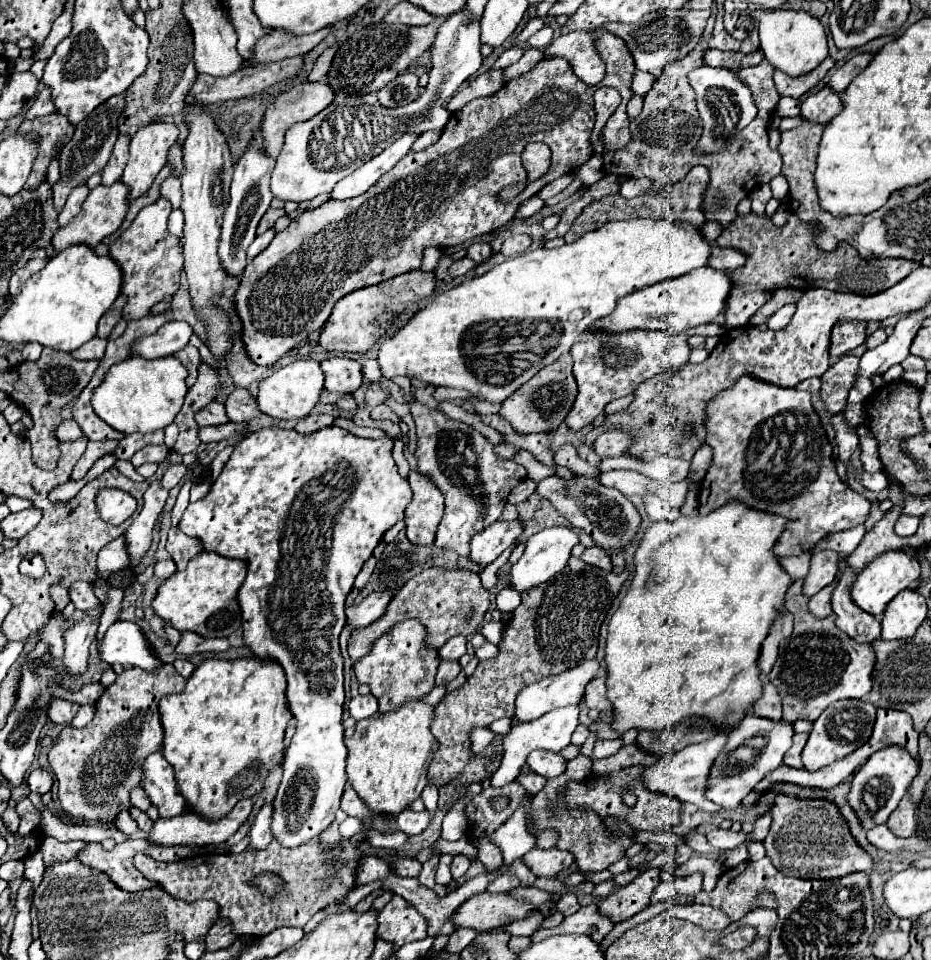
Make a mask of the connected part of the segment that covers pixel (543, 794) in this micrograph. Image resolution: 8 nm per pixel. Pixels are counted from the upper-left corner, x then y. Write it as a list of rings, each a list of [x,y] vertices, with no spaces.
[[[577,756],[568,761],[566,771],[549,779],[545,789],[539,791],[531,802],[533,829],[557,829],[559,831],[559,849],[569,851],[575,857],[575,865],[579,867],[579,871],[583,873],[597,873],[607,869],[611,863],[619,861],[627,847],[631,847],[631,837],[623,839],[623,837],[611,837],[607,835],[599,815],[595,815],[595,811],[585,809],[585,807],[569,807],[567,803],[563,803],[563,787],[567,787],[566,783],[572,779],[576,782],[582,782],[592,770],[592,760],[588,757]]]

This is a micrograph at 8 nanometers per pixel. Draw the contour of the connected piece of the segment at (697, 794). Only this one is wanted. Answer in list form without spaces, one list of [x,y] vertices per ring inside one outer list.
[[[715,735],[713,739],[707,739],[699,745],[689,745],[675,755],[667,755],[667,757],[659,759],[655,765],[647,767],[647,771],[643,771],[643,775],[641,775],[645,789],[651,793],[665,793],[673,799],[679,799],[681,803],[699,805],[707,813],[717,813],[719,807],[713,805],[711,801],[703,799],[703,795],[705,795],[705,785],[707,785],[707,771],[711,769],[711,763],[717,759],[725,741],[727,741],[727,735]]]

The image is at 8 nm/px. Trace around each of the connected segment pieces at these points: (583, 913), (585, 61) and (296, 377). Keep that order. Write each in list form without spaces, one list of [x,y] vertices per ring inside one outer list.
[[[581,907],[575,915],[565,917],[565,921],[555,927],[555,929],[539,929],[533,933],[533,941],[551,937],[553,933],[579,933],[579,935],[589,935],[595,943],[601,943],[601,939],[613,929],[613,923],[599,915],[597,907]]]
[[[599,27],[593,31],[573,31],[569,35],[559,35],[545,49],[545,57],[567,59],[581,81],[587,85],[599,85],[605,77],[605,63],[595,49],[595,41],[603,31],[607,29]]]
[[[293,361],[287,367],[281,367],[267,379],[259,383],[257,405],[259,411],[275,419],[303,419],[317,405],[319,393],[323,391],[323,373],[319,371],[317,361]]]

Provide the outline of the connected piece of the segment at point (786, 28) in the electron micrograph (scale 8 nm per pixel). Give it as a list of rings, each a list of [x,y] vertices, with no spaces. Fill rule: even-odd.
[[[765,11],[759,15],[759,37],[761,37],[761,51],[765,59],[779,71],[801,77],[813,71],[825,60],[827,53],[827,35],[819,19],[803,13],[803,11]]]

